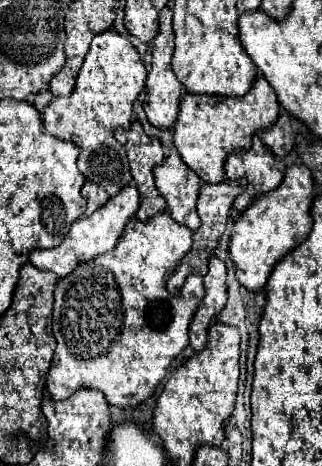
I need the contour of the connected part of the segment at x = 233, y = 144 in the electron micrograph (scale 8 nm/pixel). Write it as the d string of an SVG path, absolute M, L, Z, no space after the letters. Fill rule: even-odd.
M256 75L252 89L242 97L186 93L180 99L178 119L174 123L174 145L182 161L204 183L220 183L224 181L224 157L234 149L248 149L252 135L272 125L278 117L278 111L280 107L276 93L272 85L268 85L264 75Z

